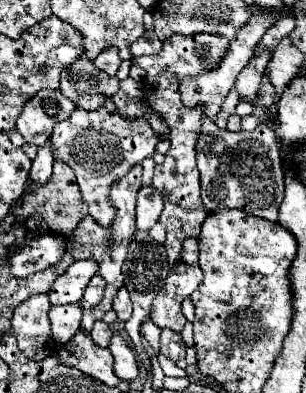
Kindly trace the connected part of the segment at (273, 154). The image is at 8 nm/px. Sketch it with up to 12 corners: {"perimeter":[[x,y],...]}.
{"perimeter":[[205,116],[205,208],[277,222],[283,162],[271,118],[253,132]]}

